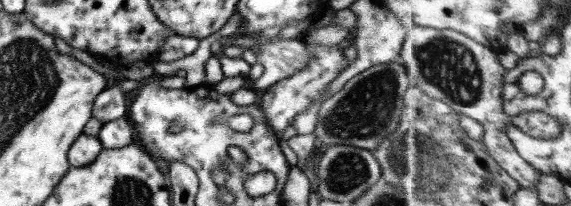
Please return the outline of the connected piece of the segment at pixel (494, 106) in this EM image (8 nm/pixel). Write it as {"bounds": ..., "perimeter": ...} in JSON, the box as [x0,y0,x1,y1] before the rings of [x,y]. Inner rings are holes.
{"bounds":[398,27,544,189],"perimeter":[[[407,27],[407,34],[398,56],[405,74],[410,83],[418,83],[417,88],[423,89],[427,94],[436,100],[442,101],[443,104],[450,103],[454,110],[459,114],[475,118],[481,124],[485,125],[485,139],[490,154],[494,156],[503,168],[507,170],[517,180],[522,187],[532,189],[533,186],[539,186],[544,176],[543,172],[537,170],[529,161],[519,153],[518,148],[509,135],[511,124],[515,118],[507,115],[505,103],[505,76],[508,69],[503,67],[499,60],[499,52],[493,50],[490,46],[485,46],[482,42],[463,34],[458,30],[441,30],[431,27]]]}

